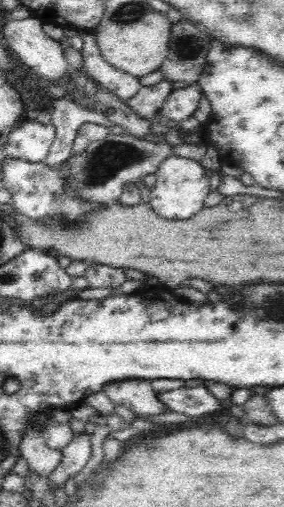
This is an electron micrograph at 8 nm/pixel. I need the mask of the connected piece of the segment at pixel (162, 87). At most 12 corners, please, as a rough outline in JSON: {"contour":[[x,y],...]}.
{"contour":[[171,82],[142,86],[124,104],[142,120],[160,115]]}

